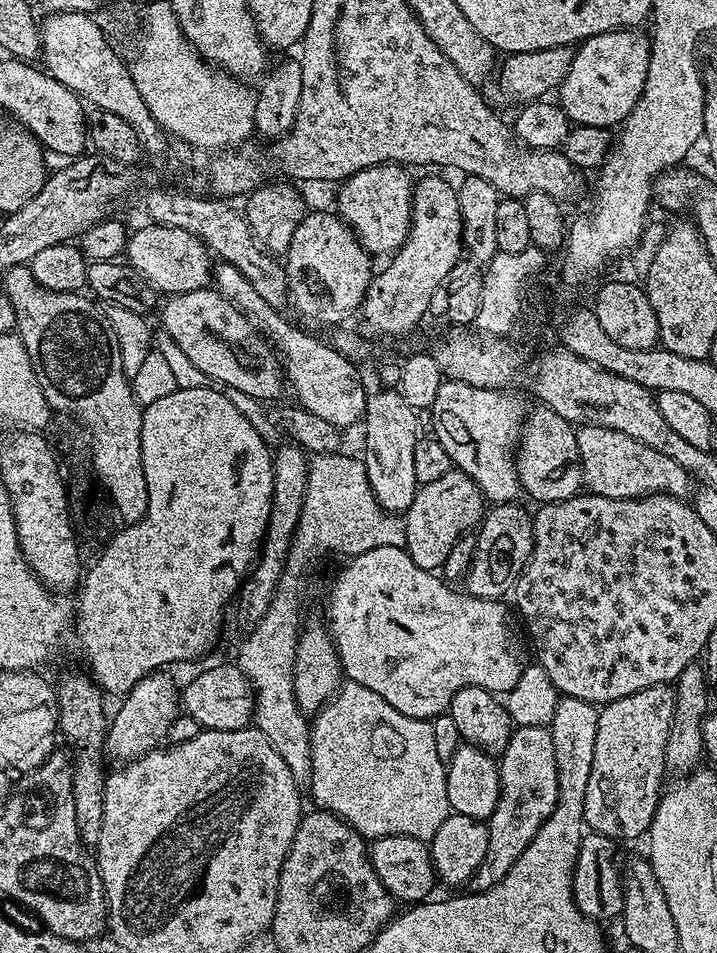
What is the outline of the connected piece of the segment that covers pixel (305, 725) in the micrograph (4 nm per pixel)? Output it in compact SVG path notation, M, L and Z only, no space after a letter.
M331 452L312 456L308 461L306 478L306 498L302 502L302 514L292 545L288 547L288 557L278 586L262 622L258 622L251 632L243 637L238 667L240 673L252 684L252 694L256 698L254 727L269 740L282 754L282 762L290 766L294 782L301 786L312 783L312 759L310 758L309 719L304 715L294 698L294 654L302 631L300 624L300 595L304 592L304 579L308 567L323 552L336 548L340 540L356 532L356 552L374 550L378 546L398 546L404 548L406 534L404 522L399 515L385 512L370 490L366 478L363 459Z

